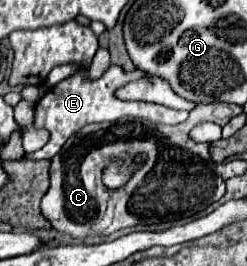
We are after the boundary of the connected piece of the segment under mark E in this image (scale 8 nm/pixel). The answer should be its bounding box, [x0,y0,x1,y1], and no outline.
[26,66,188,160]

